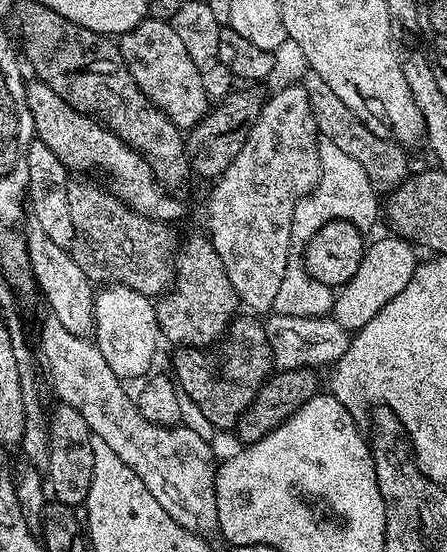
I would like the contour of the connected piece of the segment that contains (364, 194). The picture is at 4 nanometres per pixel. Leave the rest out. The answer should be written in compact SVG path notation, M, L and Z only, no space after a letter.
M322 139L319 143L319 168L318 184L310 194L299 198L294 206L290 236L292 245L297 248L306 247L307 242L320 230L319 224L335 218L337 214L354 216L356 219L365 216L365 208L369 202L371 190L367 190L367 185L371 182L363 166L327 139Z

